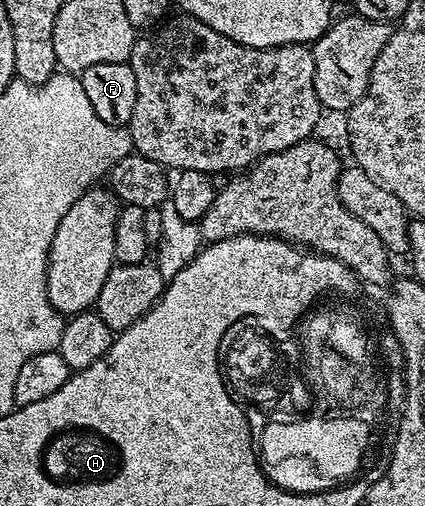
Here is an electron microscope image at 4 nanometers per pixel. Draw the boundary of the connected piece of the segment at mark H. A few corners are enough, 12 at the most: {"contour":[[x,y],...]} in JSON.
{"contour":[[58,426],[38,450],[50,486],[110,486],[124,444],[98,426]]}

